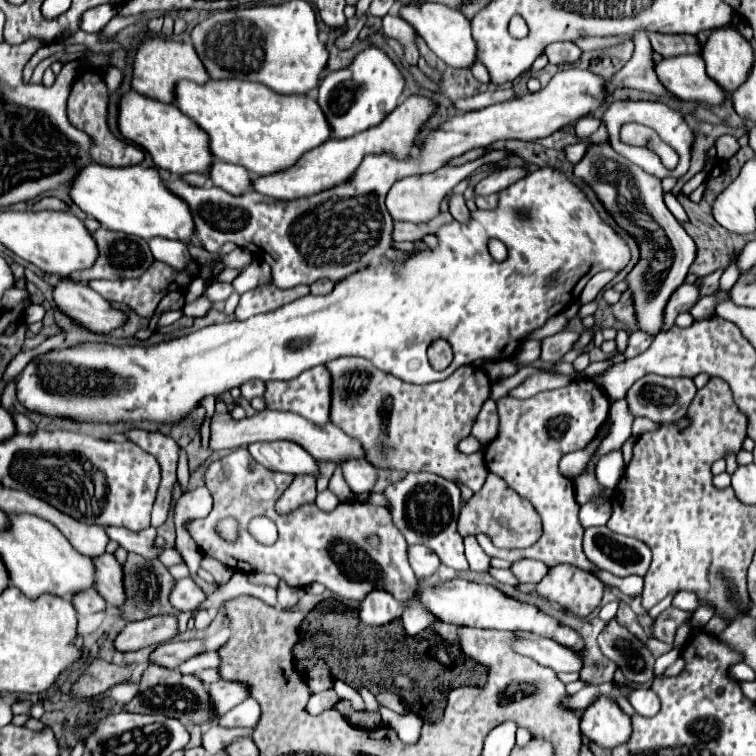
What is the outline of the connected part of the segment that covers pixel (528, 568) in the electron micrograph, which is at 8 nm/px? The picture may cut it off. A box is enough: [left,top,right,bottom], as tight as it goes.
[511,560,547,582]

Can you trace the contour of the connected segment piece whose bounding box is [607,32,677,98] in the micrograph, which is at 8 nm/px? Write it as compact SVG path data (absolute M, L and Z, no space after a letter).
M635 32L633 42L635 42L633 58L625 64L621 72L617 72L613 80L607 82L607 90L613 92L617 86L629 86L629 88L637 88L637 90L645 90L645 92L663 96L663 98L677 98L665 92L665 86L661 84L661 80L657 80L653 46L649 44L647 32Z

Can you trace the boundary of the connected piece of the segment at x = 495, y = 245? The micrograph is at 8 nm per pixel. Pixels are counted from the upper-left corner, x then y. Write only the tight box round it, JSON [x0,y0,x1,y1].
[488,239,507,261]

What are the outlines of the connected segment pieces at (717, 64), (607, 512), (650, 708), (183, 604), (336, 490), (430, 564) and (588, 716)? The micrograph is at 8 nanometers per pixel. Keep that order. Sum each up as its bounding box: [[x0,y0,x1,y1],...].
[[703,30,755,92],[579,504,611,528],[629,688,659,716],[171,578,207,612],[329,468,353,502],[409,546,441,580],[581,696,633,748]]

